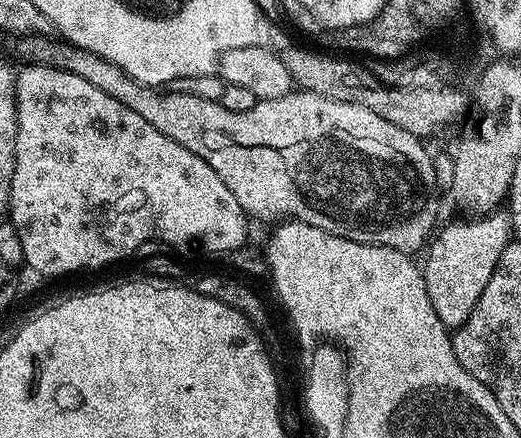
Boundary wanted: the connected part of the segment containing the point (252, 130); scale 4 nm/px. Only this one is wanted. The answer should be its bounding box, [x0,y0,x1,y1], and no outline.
[16,34,438,254]

